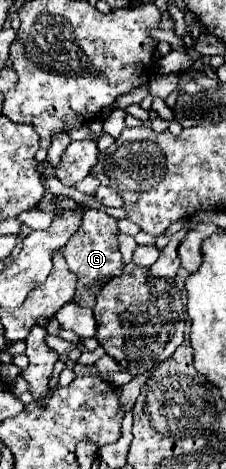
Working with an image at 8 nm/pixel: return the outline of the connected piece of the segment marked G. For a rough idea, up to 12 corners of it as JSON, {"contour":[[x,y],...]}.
{"contour":[[87,210],[61,250],[79,278],[73,302],[95,308],[121,276],[117,220]]}

